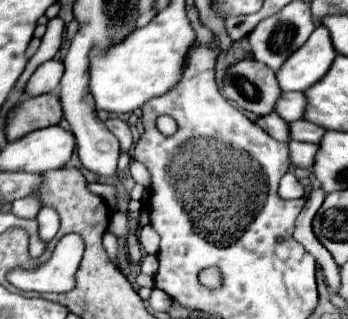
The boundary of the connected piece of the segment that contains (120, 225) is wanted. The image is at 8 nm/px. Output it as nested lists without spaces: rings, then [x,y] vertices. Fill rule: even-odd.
[[[115,211],[110,218],[108,230],[116,237],[124,238],[129,246],[136,251],[131,251],[131,256],[138,256],[138,259],[128,259],[131,264],[138,264],[141,261],[140,244],[134,234],[131,234],[128,229],[127,215],[119,211]]]

